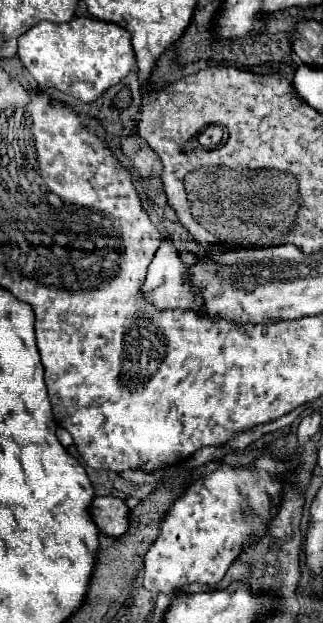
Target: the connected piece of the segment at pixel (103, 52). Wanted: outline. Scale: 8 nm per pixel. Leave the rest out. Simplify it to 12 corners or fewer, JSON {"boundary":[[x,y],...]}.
{"boundary":[[38,22],[18,56],[42,88],[98,100],[136,66],[130,34]]}

